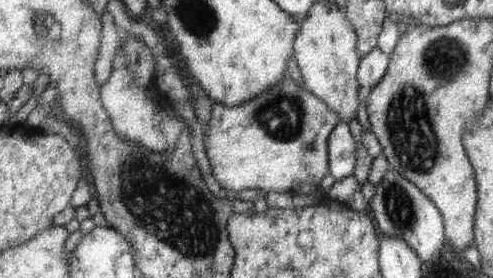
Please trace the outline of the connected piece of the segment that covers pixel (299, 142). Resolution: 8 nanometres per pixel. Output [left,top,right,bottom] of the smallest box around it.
[203,71,341,194]

